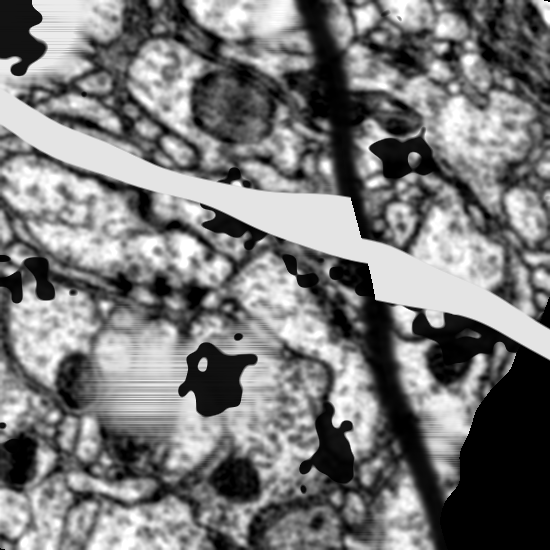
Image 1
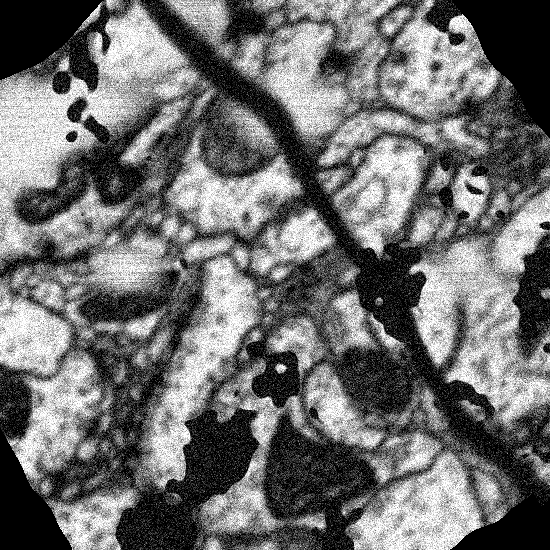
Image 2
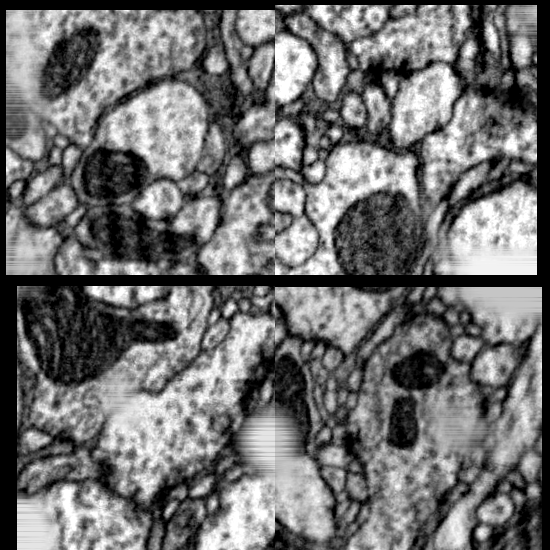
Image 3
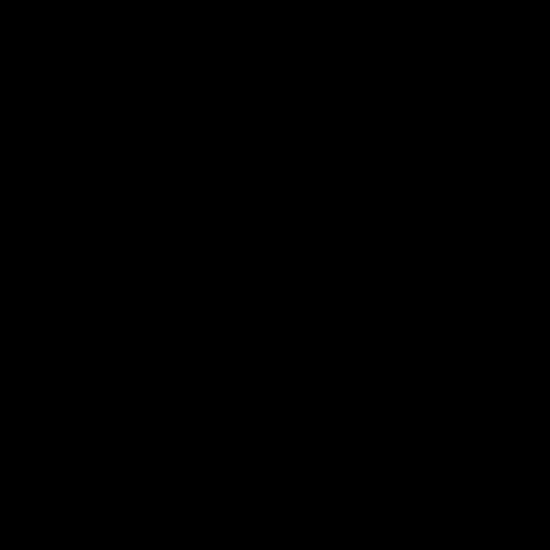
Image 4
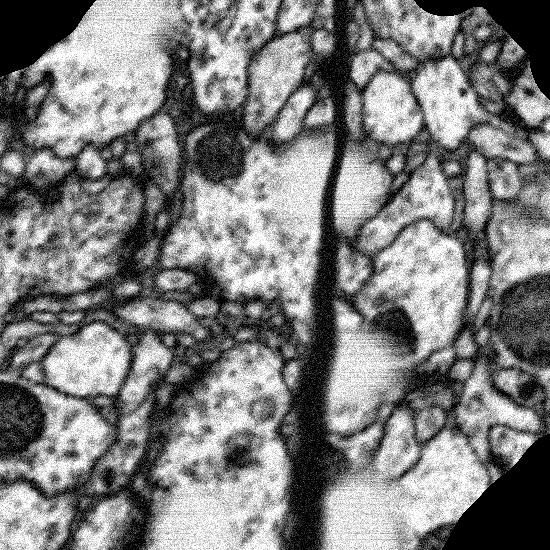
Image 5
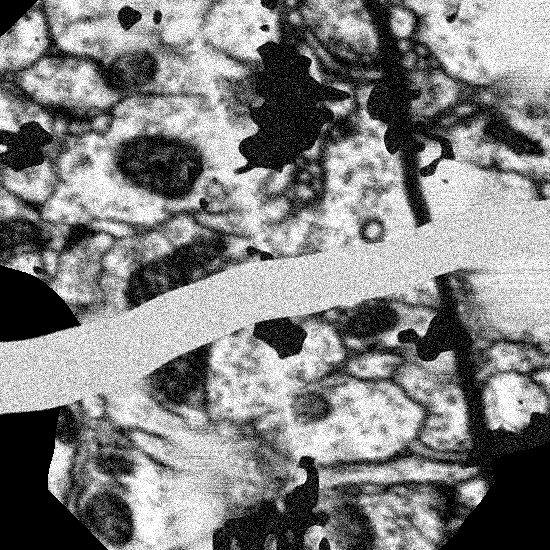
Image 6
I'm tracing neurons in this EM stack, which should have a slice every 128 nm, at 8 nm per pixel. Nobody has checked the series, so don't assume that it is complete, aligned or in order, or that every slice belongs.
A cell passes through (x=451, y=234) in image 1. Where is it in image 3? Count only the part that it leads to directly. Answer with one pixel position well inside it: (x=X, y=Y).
(x=292, y=491)

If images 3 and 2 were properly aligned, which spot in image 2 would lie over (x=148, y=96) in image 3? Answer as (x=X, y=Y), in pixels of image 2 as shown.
(x=449, y=313)

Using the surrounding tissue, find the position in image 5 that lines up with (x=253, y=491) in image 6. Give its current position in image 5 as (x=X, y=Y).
(x=447, y=397)

